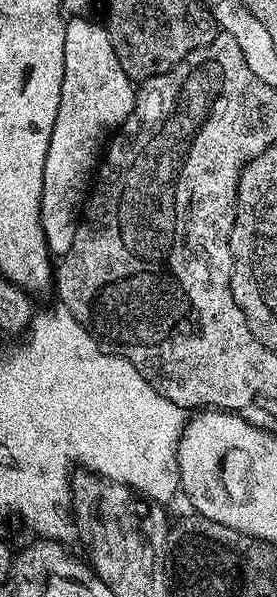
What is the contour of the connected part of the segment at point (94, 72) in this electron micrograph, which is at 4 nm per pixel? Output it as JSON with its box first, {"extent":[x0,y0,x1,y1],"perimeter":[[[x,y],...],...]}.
{"extent":[40,16,136,258],"perimeter":[[[86,16],[71,17],[65,23],[66,46],[64,47],[64,73],[62,74],[62,98],[58,102],[58,118],[54,118],[54,130],[50,134],[50,150],[46,150],[46,168],[42,170],[42,202],[40,217],[42,218],[42,234],[53,257],[59,258],[70,250],[74,243],[74,234],[78,217],[86,204],[98,161],[109,143],[110,137],[136,105],[136,88],[134,81],[122,70],[122,62],[118,62],[118,54],[114,54],[114,46],[108,37],[108,29],[103,23],[95,24],[95,19]]]}

